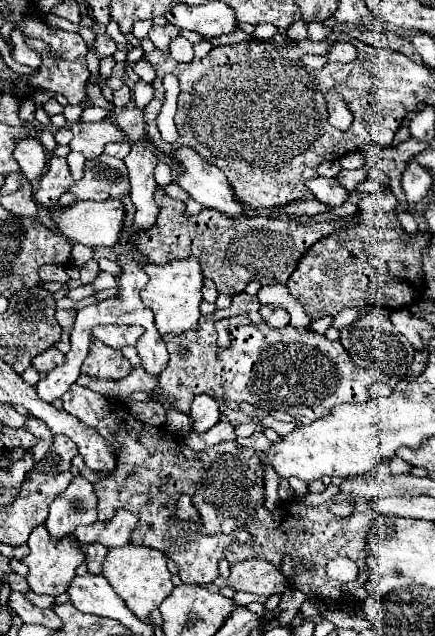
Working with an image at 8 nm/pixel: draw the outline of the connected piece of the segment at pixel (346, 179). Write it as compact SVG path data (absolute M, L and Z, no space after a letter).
M368 168L342 170L342 172L340 172L340 176L338 176L338 182L340 182L346 190L354 192L354 190L356 190L356 184L358 184L358 182L362 182L362 180L366 180L366 174L368 174Z

